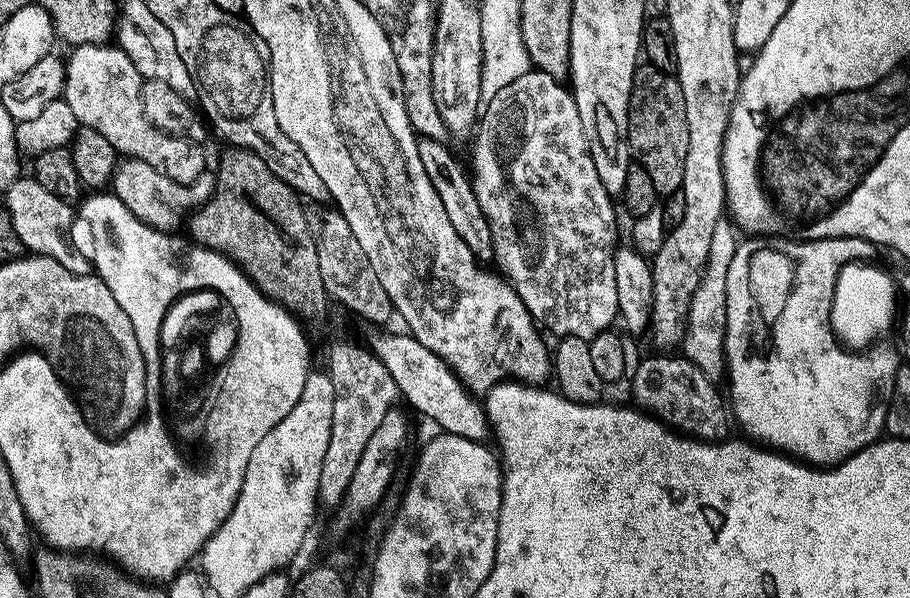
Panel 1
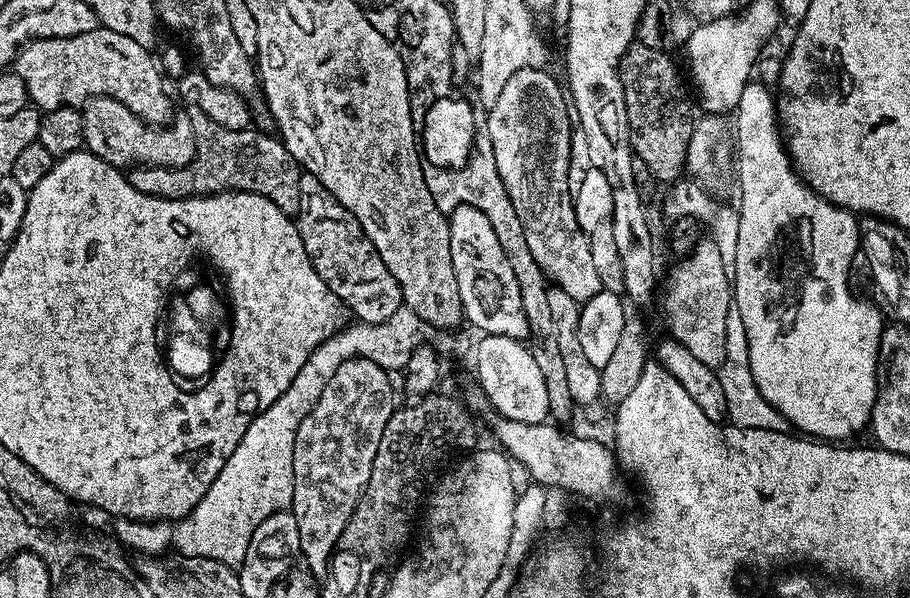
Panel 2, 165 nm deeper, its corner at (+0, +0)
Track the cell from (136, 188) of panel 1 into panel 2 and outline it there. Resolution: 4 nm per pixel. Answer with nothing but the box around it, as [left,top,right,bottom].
[80,96,194,170]

